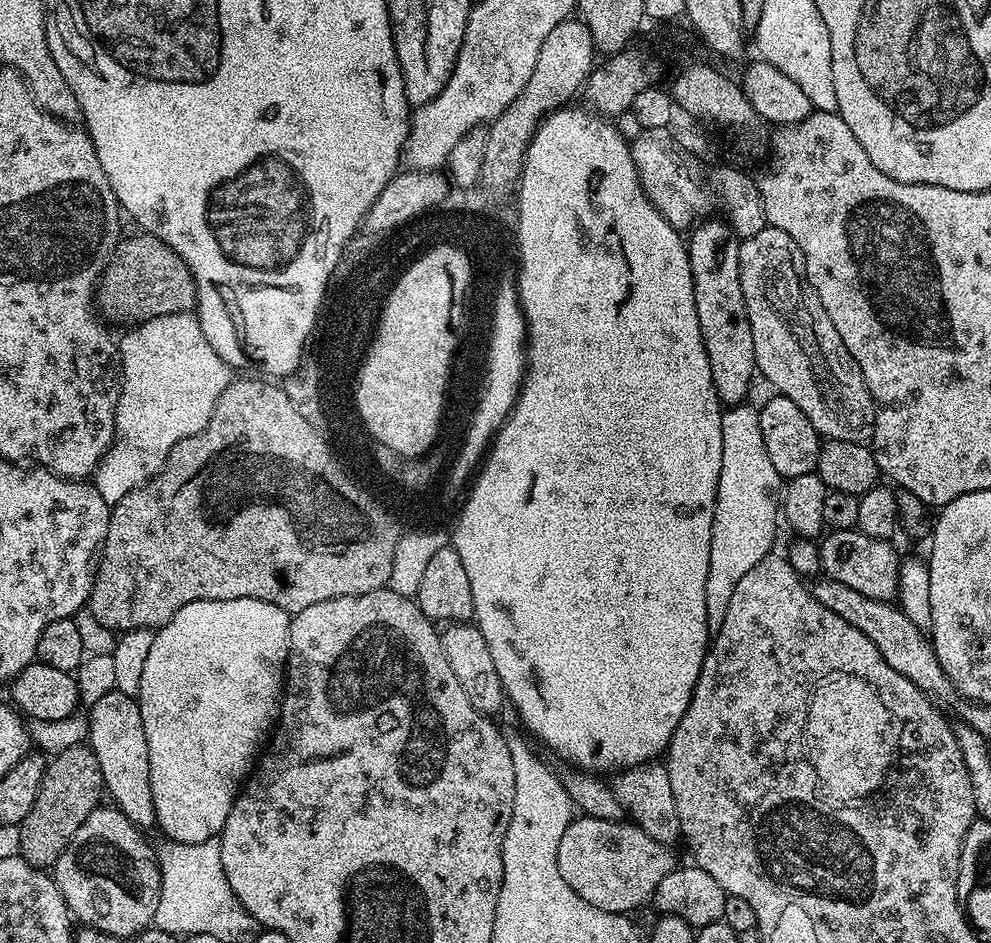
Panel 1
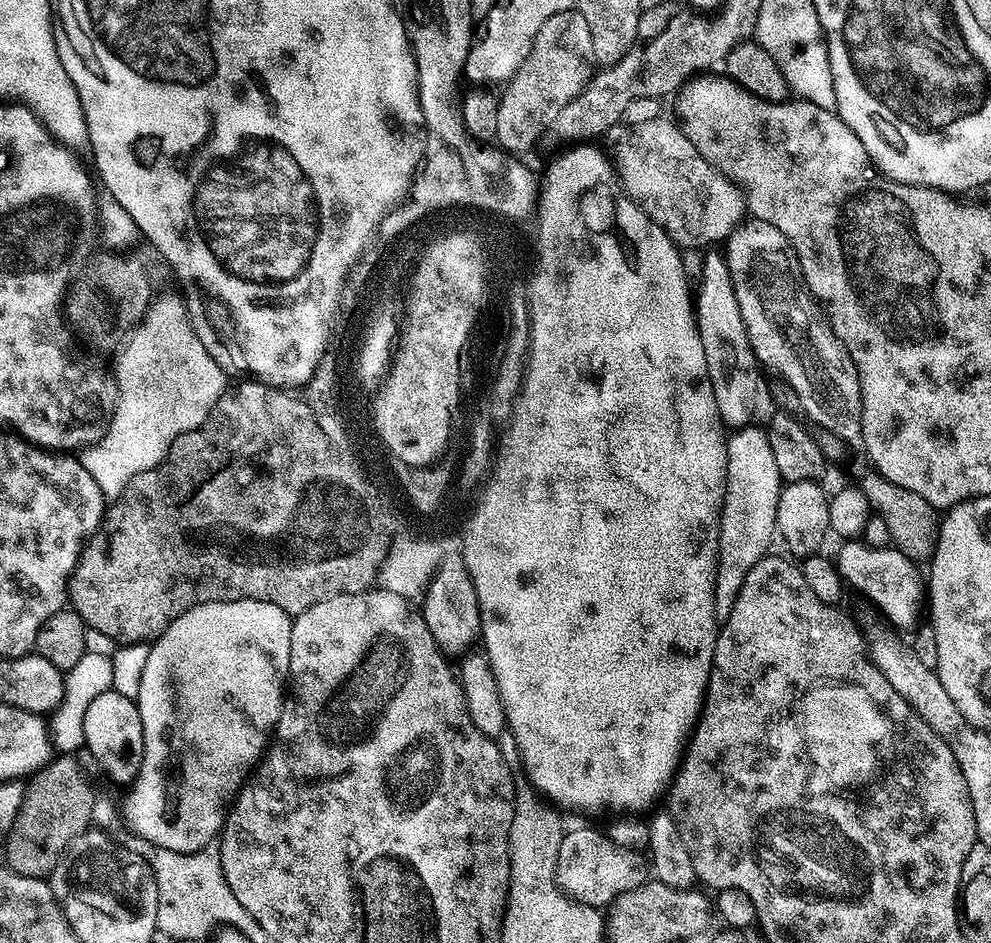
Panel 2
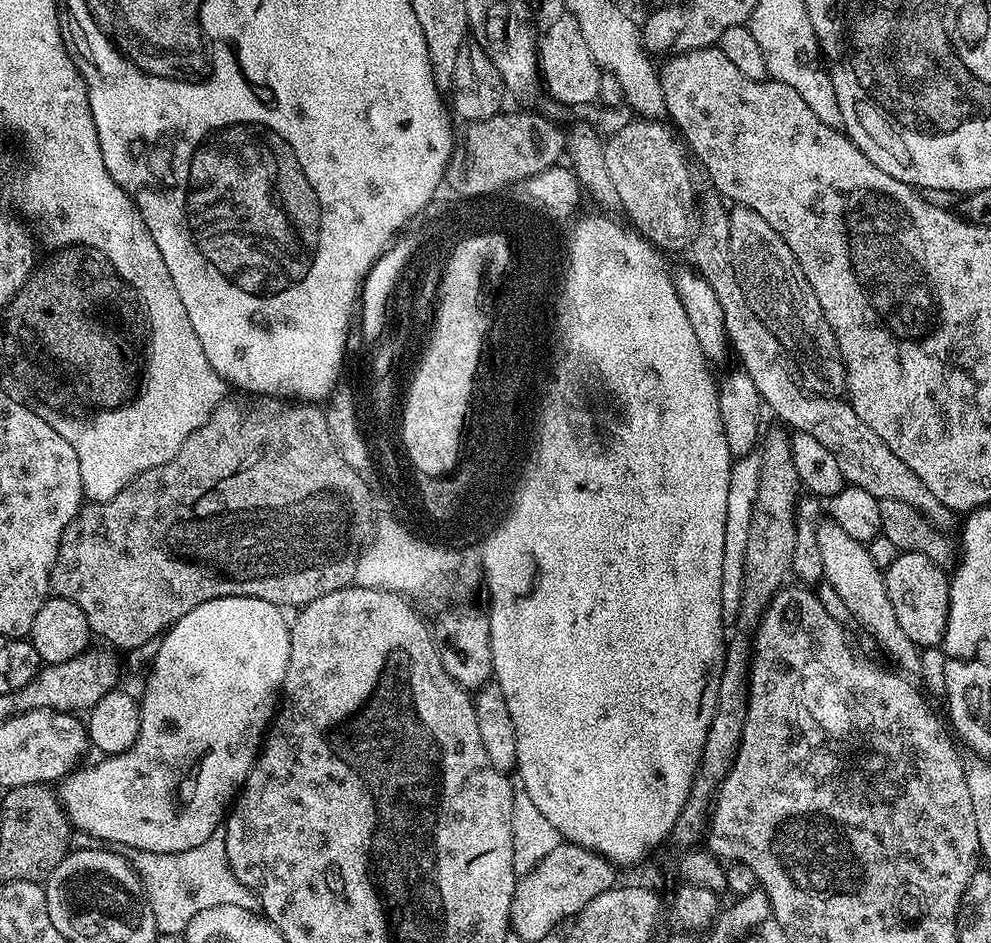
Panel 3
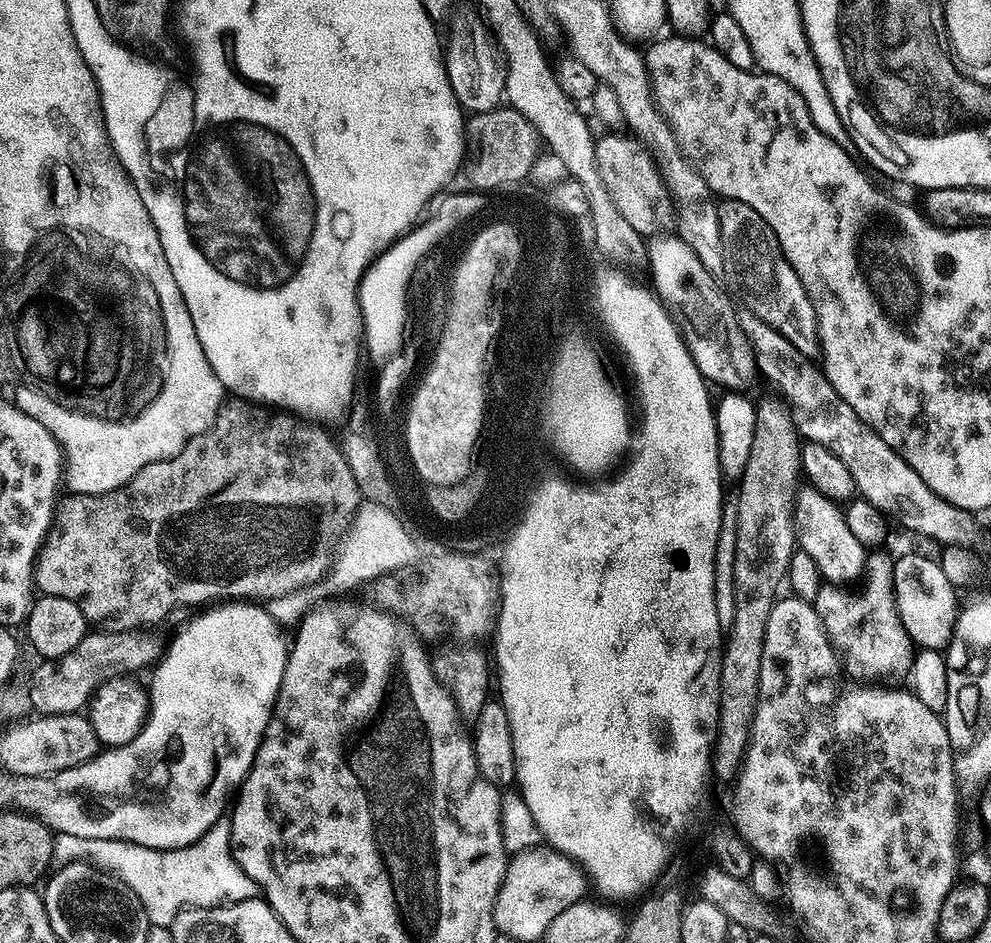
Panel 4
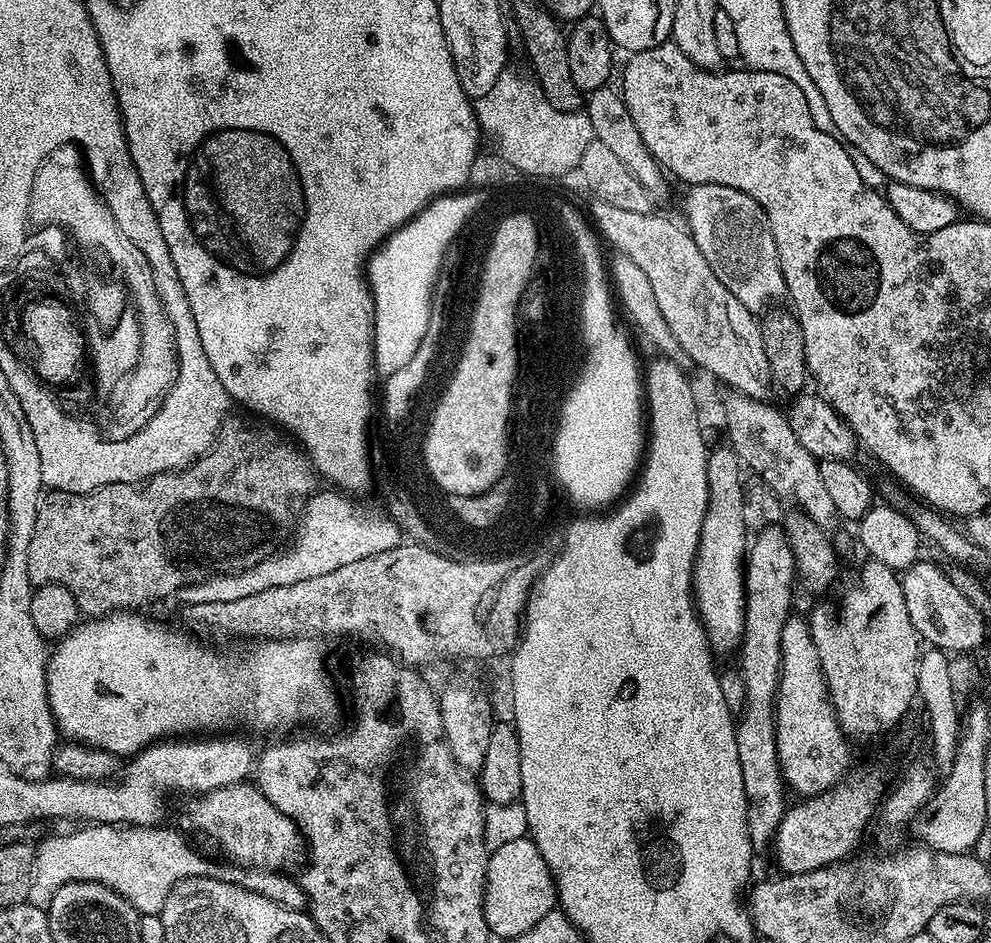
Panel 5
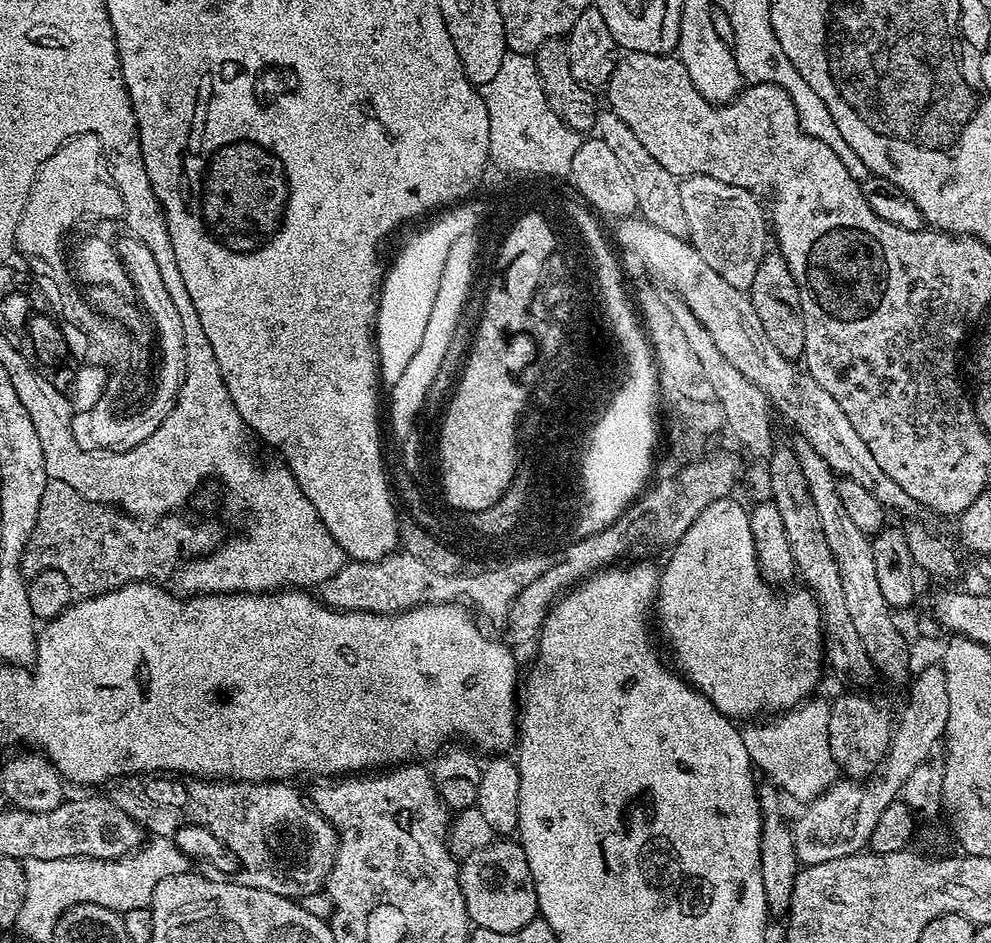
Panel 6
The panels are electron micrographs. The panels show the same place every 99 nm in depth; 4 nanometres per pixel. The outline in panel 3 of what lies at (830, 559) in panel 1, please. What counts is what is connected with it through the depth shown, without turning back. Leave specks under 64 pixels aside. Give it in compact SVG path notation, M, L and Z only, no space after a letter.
M900 552L889 564L892 565L884 572L884 585L894 606L898 626L902 626L906 638L910 638L917 649L943 645L950 602L949 573L921 552Z

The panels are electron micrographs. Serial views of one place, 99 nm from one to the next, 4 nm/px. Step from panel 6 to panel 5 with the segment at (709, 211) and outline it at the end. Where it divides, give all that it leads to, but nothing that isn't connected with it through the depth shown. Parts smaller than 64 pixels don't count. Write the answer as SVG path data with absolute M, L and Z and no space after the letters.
M694 184L687 191L686 228L722 285L755 314L763 313L771 300L783 301L788 287L782 274L778 242L774 242L774 230L770 230L762 206L750 194L730 186Z

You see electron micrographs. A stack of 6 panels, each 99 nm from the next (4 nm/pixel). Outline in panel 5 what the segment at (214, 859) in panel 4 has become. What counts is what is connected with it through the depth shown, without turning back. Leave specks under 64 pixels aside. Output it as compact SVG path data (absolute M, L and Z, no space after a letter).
M94 824L81 827L81 832L69 836L52 836L35 845L36 861L32 871L32 889L28 900L37 906L47 906L52 895L62 886L72 882L94 882L114 890L130 906L134 906L141 916L158 916L164 908L166 898L183 880L196 876L212 876L215 880L225 880L237 884L251 892L270 898L283 908L295 912L305 911L308 899L303 888L291 875L277 872L261 872L258 868L245 868L215 864L188 845L188 840L180 832L165 826L137 828L120 827L115 824Z

